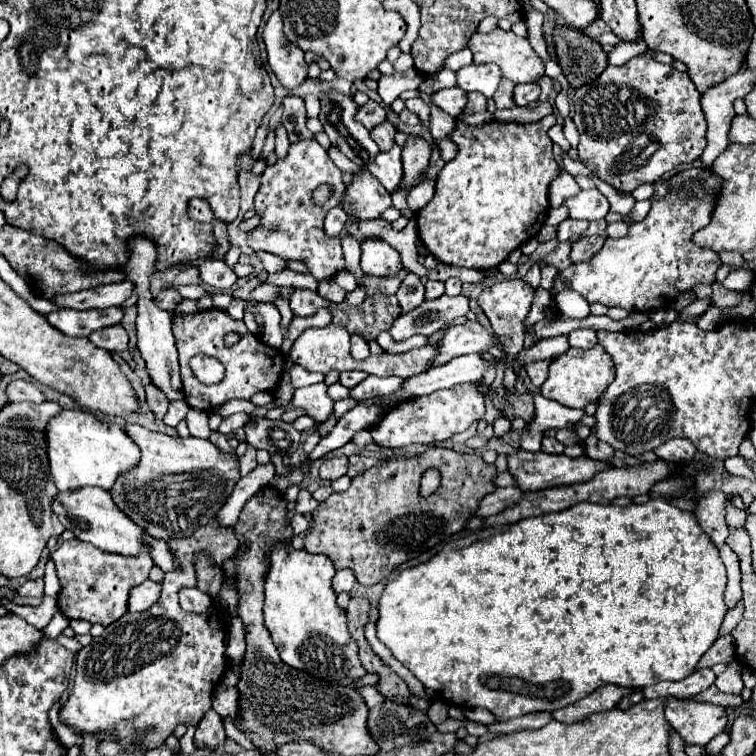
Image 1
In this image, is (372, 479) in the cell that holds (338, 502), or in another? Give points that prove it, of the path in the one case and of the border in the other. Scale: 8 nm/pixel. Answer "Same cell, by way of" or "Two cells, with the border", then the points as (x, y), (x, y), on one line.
Same cell, by way of (350, 501)

